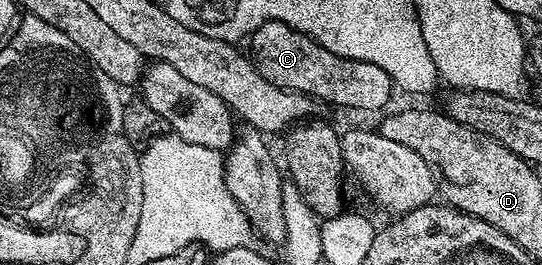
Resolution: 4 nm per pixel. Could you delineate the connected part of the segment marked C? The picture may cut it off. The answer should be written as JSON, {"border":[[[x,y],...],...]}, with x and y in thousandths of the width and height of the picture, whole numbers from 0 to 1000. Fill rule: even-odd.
{"border":[[[520,79],[485,87],[485,102],[459,128],[456,166],[467,249],[478,283],[485,283],[485,298],[493,298],[493,313],[507,313],[507,328],[566,351],[579,374],[609,381],[637,411],[703,411],[729,355],[721,283],[714,283],[707,253],[618,208],[587,155],[574,151],[568,125],[554,125]]]}

